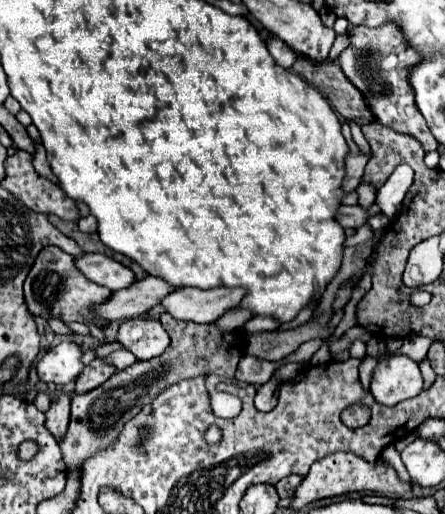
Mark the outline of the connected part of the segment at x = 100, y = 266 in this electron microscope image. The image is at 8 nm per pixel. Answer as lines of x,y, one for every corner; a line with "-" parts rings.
87,253
81,259
77,259
75,263
87,279
91,279
91,281
95,281
111,291
127,289
127,285
133,285
137,281
135,275
131,273
131,269
127,269
125,265
113,261
105,255

